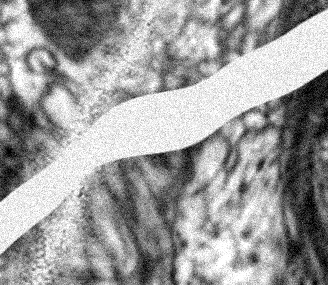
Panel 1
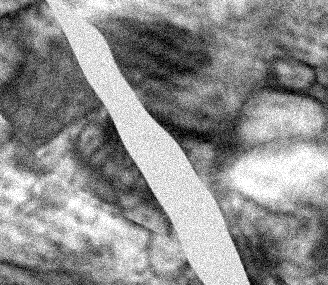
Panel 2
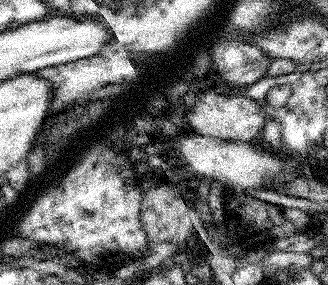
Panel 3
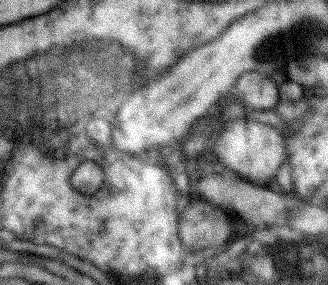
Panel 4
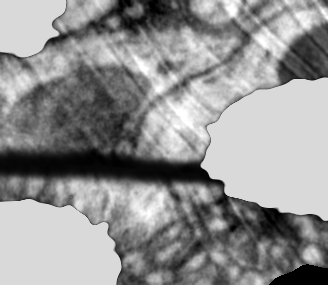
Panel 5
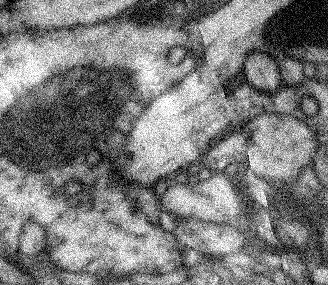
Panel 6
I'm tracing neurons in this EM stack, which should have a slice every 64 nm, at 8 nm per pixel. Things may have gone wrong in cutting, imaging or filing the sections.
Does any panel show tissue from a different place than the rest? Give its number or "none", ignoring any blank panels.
1

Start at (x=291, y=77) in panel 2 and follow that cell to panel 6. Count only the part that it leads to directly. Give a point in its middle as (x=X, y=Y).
(x=259, y=71)

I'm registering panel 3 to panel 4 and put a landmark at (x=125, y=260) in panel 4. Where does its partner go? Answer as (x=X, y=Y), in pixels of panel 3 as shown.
(x=87, y=244)

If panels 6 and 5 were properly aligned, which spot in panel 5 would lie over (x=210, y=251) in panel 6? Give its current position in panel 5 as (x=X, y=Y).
(x=206, y=200)

